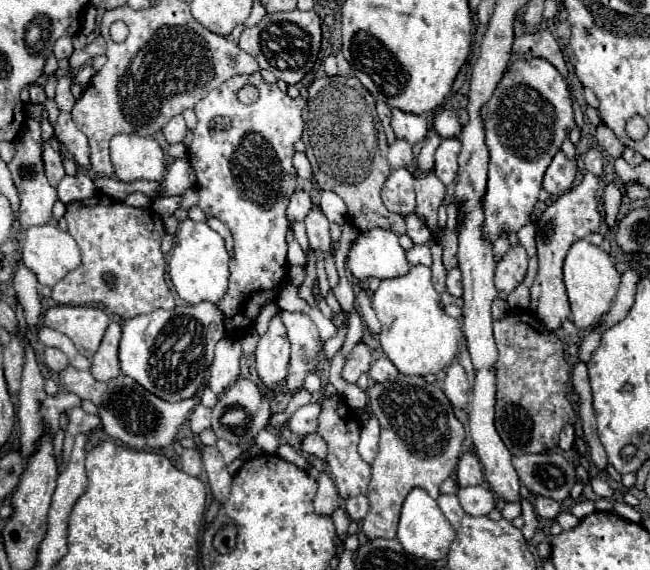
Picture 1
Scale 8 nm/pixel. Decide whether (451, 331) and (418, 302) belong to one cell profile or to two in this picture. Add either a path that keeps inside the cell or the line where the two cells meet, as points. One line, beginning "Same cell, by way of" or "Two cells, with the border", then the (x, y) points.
Same cell, by way of (434, 311)

